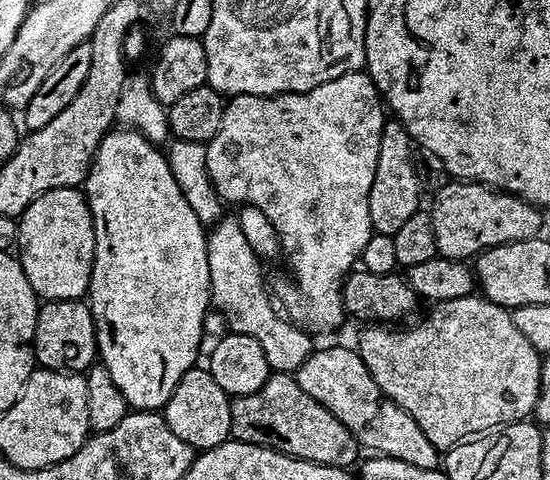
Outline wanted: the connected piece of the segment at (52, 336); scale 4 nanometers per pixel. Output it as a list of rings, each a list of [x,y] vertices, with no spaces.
[[[83,299],[43,301],[36,314],[32,350],[39,367],[59,372],[87,373],[98,360],[92,307]]]

